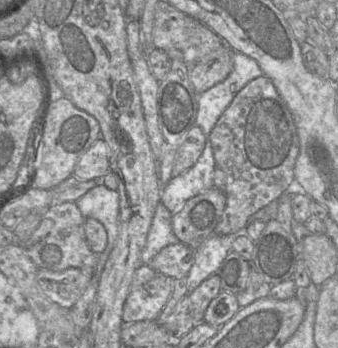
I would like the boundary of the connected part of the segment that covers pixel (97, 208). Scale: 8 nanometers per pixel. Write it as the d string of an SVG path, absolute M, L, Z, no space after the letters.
M104 184L96 185L75 202L85 219L98 220L107 231L107 246L98 255L95 277L101 275L119 234L119 202L117 190L110 190Z

